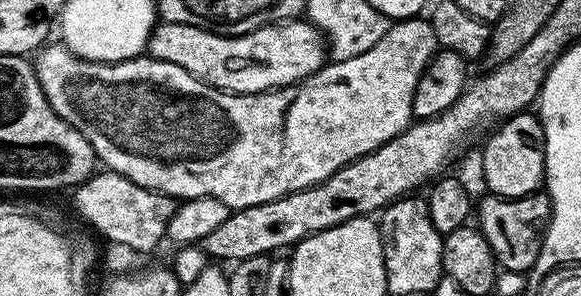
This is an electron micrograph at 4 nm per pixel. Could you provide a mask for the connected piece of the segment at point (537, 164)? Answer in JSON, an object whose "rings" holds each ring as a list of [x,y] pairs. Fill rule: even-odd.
{"rings":[[[532,112],[502,120],[492,130],[489,142],[481,153],[481,169],[490,194],[498,197],[526,197],[542,188],[545,179],[545,132]]]}

